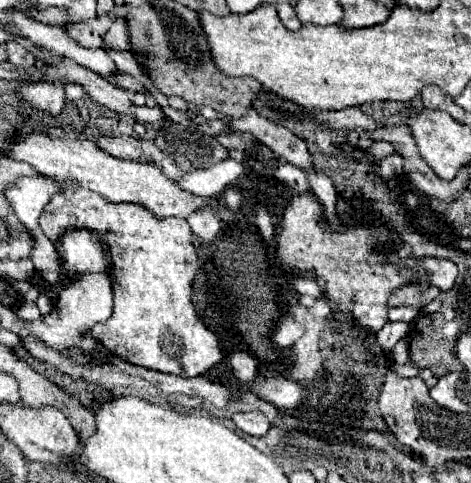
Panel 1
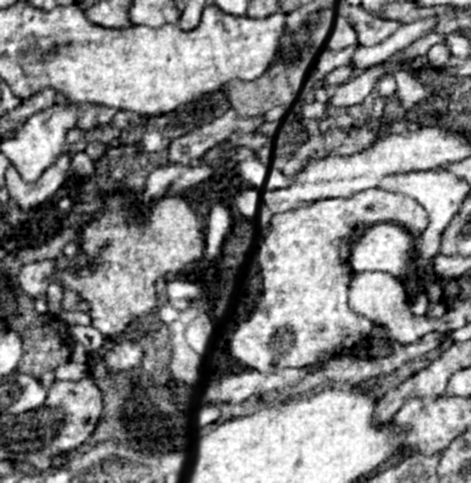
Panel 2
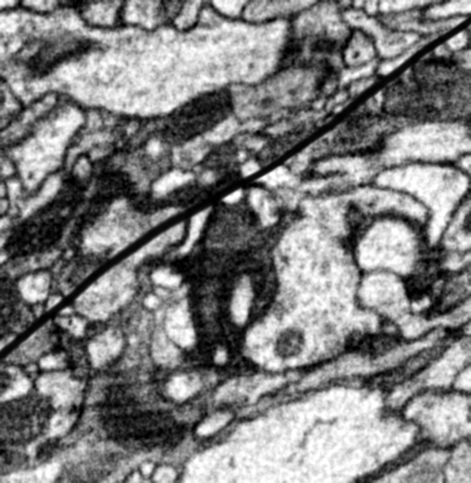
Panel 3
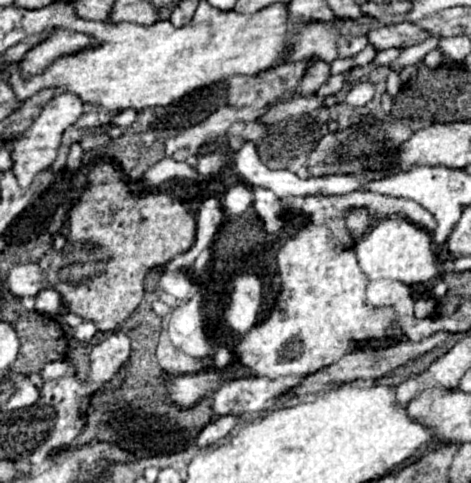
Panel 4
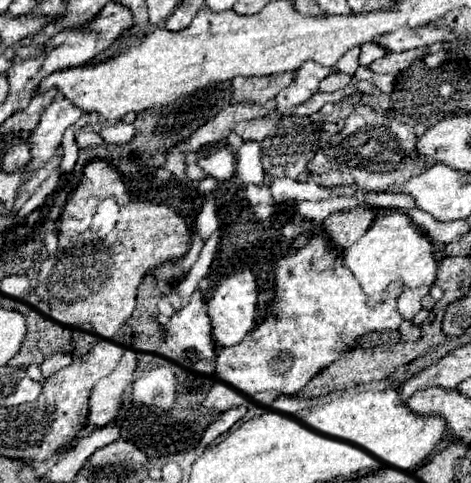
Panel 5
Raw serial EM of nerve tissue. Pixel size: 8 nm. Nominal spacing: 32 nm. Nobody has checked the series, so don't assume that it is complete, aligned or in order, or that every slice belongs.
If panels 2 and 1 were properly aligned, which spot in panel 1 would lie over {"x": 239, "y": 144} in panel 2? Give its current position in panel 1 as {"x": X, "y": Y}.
{"x": 239, "y": 141}

